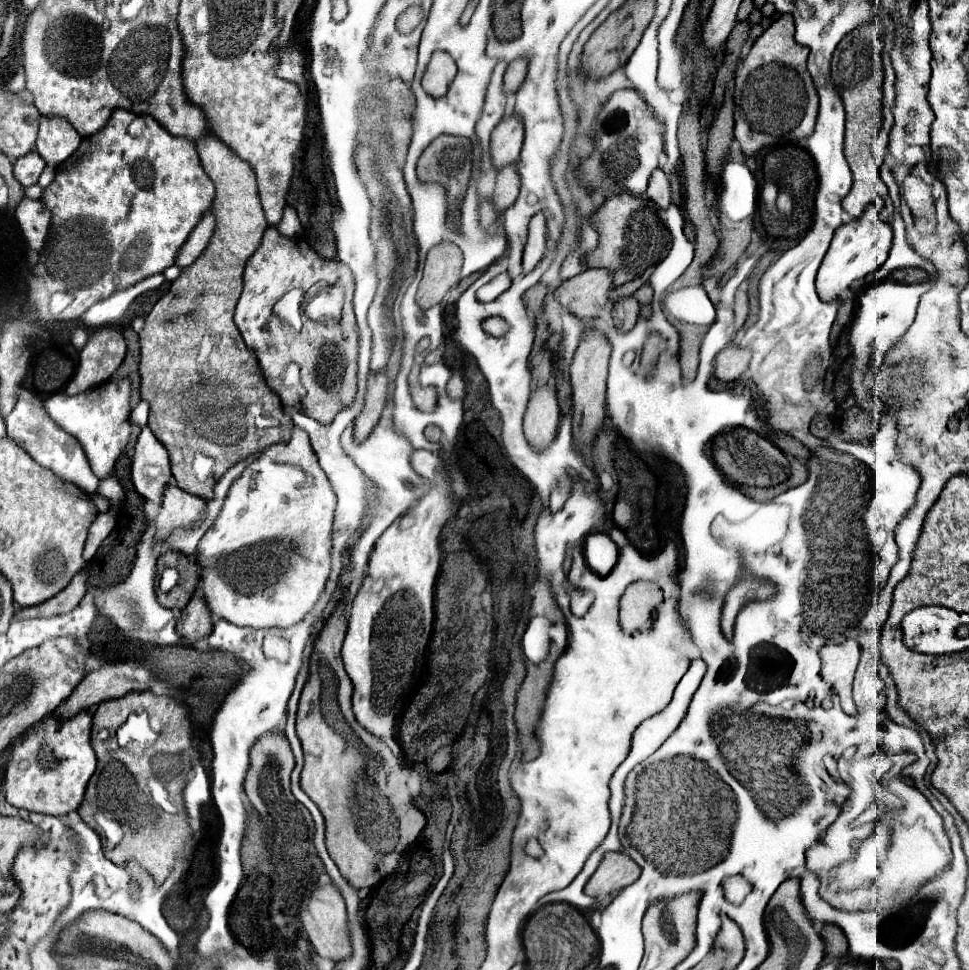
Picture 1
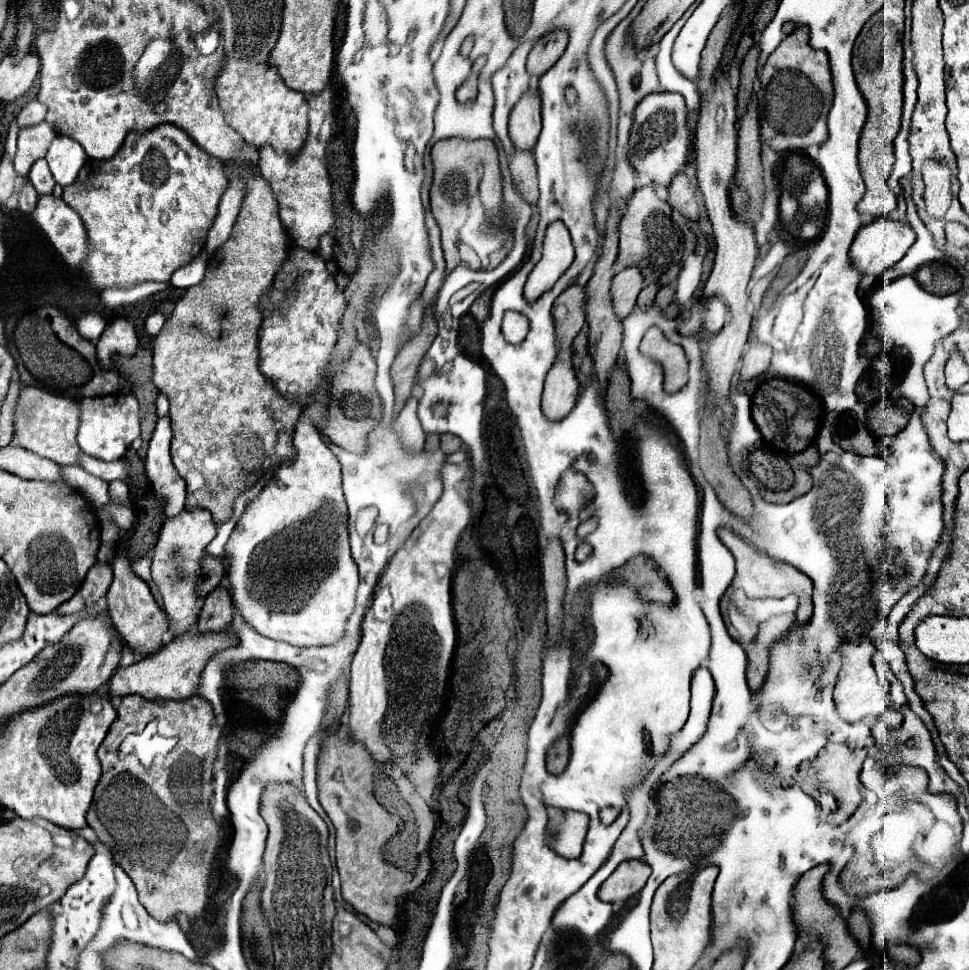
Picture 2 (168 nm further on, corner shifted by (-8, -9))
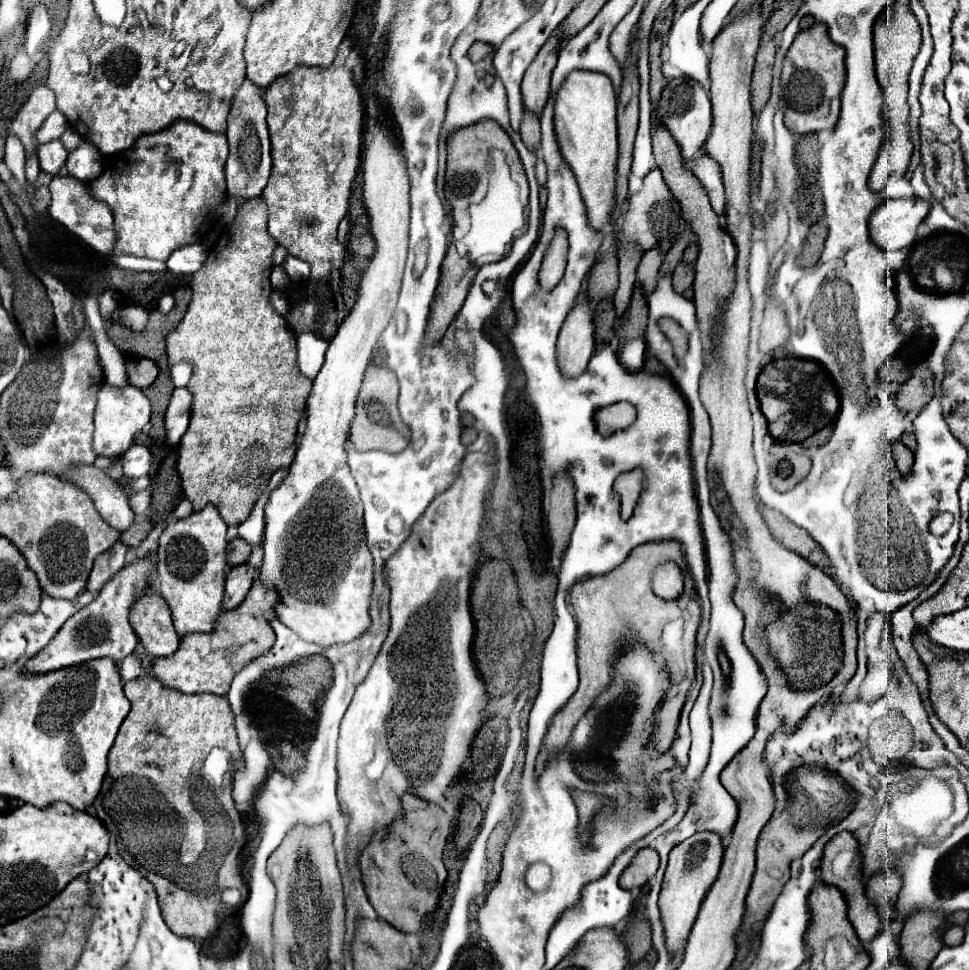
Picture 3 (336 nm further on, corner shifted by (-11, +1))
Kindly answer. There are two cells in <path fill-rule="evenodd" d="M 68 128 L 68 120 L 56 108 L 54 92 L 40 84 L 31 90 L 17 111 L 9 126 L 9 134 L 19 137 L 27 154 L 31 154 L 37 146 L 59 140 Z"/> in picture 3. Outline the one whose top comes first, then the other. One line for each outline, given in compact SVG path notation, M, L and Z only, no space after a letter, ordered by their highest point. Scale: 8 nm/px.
M40 84L31 90L22 108L17 111L14 120L9 126L9 134L14 134L21 139L27 154L36 151L36 130L42 125L52 111L57 110L54 92Z
M52 111L36 130L34 137L37 146L44 145L44 143L49 143L50 141L59 140L59 137L61 137L62 133L68 128L68 120L62 116L60 111Z

